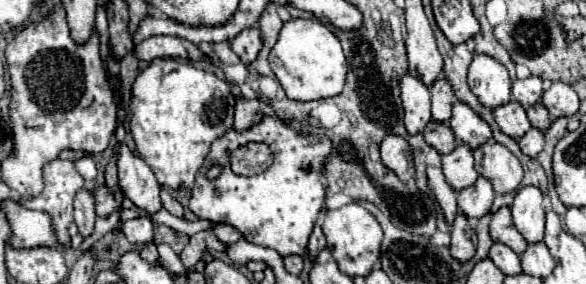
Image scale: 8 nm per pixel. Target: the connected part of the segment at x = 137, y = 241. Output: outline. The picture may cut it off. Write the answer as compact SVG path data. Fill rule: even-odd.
M140 215L132 221L126 221L124 227L122 227L126 239L134 245L146 245L152 241L152 235L154 235L154 223L148 215Z

